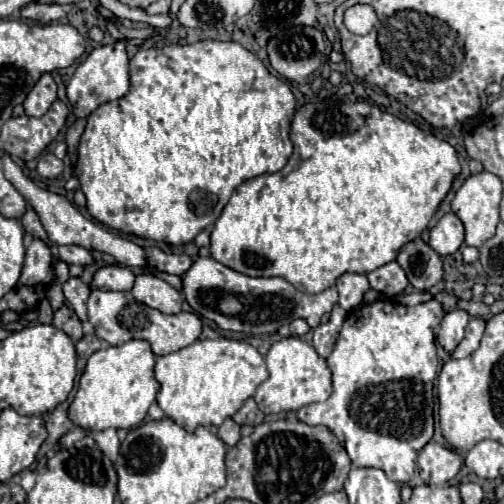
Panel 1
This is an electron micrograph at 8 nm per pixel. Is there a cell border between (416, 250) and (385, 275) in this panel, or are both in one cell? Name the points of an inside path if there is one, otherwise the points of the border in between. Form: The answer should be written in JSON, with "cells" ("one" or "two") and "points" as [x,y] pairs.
{"cells":"two","points":[[396,261],[404,269],[404,272],[408,277],[410,288]]}

